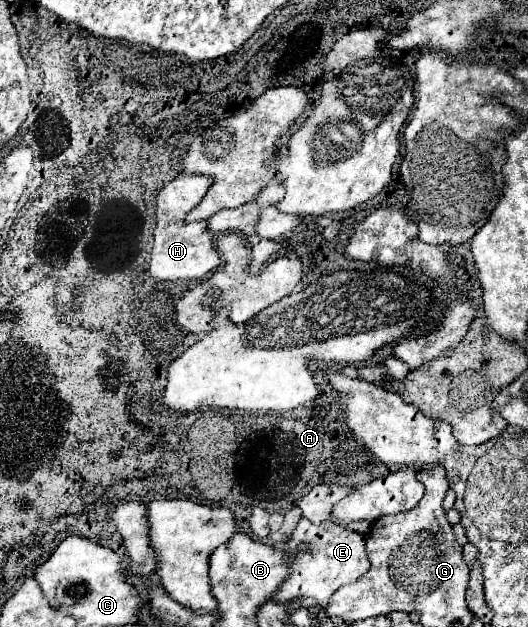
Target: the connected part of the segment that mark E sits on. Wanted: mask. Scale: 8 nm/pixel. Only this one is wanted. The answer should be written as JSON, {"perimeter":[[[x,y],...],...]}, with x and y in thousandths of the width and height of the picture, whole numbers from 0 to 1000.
{"perimeter":[[[570,826],[570,833],[563,836],[555,855],[544,864],[544,877],[555,887],[555,912],[532,931],[532,938],[525,941],[525,947],[517,951],[528,960],[544,960],[544,957],[555,957],[555,954],[566,954],[566,951],[589,951],[608,967],[619,967],[627,947],[638,938],[646,938],[657,928],[672,928],[676,922],[684,922],[699,909],[699,890],[695,890],[695,880],[691,880],[691,855],[680,852],[680,848],[657,845],[657,842],[650,842],[650,839],[642,839],[642,836],[627,833],[627,829],[619,829],[612,836],[593,836],[581,826]]]}

